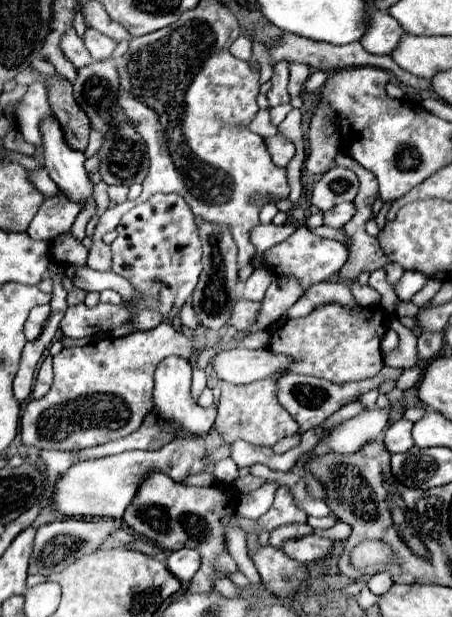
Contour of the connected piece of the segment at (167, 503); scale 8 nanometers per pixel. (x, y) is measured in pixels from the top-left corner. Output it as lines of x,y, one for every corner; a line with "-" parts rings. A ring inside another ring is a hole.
151,473
147,481
139,487
139,493
135,501
131,503
131,509
123,515
123,521
129,529
133,529
137,535
143,535
151,541
155,541
165,551
177,551
179,547
193,547
199,551
201,561
205,563
205,573
199,573
199,589
187,589
187,593
207,593
215,587
215,581
221,577
229,577
231,573
239,571
235,559
227,551
227,527
239,527
247,535
247,551
249,557
261,547
259,545
259,533
261,531
273,531
279,525
287,523
307,523
307,515
295,505
289,489
279,487
275,491
275,501
271,509
261,515
259,519
245,519
241,517
235,507
239,501
239,493
235,487
227,485
209,485
209,487
193,487
171,481
171,477
163,473

